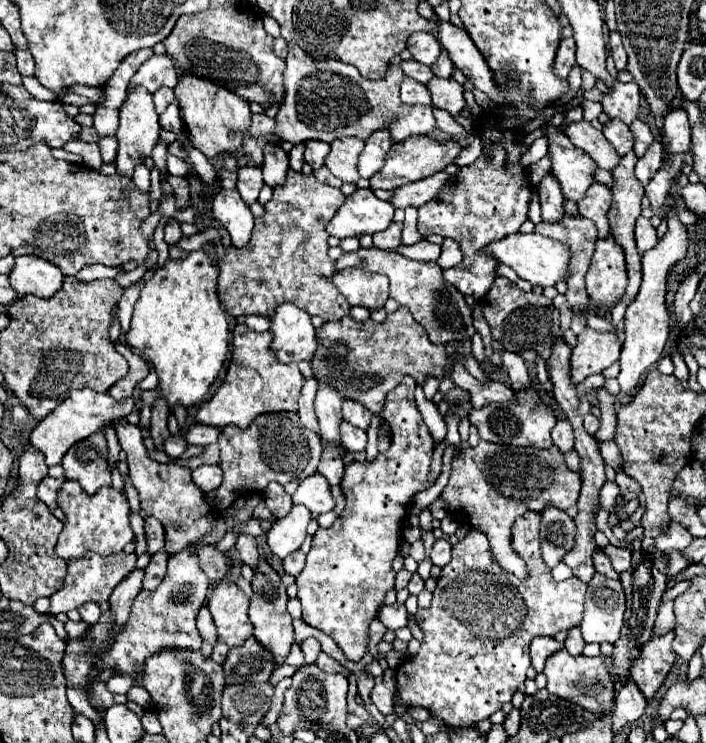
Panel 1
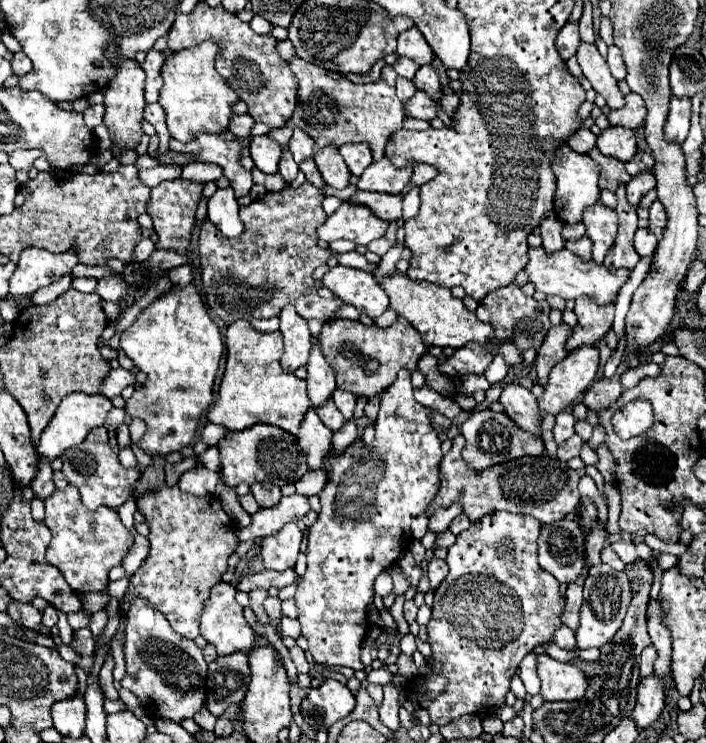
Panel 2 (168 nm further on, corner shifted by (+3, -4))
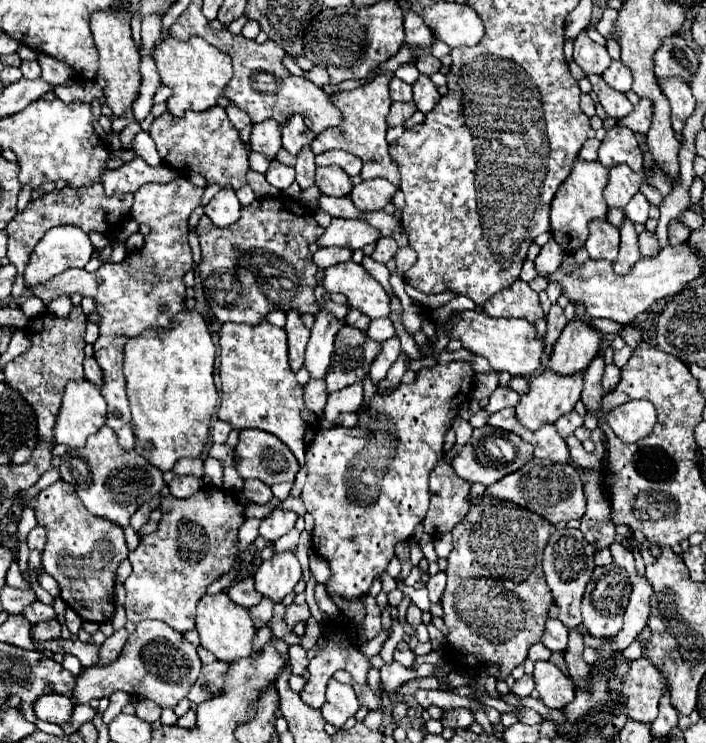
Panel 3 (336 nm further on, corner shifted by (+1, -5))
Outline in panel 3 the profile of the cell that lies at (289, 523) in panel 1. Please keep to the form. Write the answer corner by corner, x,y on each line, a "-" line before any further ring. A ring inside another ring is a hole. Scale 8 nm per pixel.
292,552
274,554
268,562
262,562
254,574
256,592
278,604
284,600
286,594
294,590
296,582
300,580
300,574
300,562

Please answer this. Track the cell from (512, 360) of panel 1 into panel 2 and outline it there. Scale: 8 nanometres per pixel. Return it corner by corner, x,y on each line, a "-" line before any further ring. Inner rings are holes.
506,383
500,395
500,403
506,407
504,411
524,429
540,437
538,429
538,403
530,389
520,387
516,383

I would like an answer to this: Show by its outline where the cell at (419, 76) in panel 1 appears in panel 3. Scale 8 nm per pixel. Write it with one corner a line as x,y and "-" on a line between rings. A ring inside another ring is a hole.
404,64
402,68
398,68
398,72
396,72
396,76
398,76
400,80
404,80
406,84
414,84
414,82
418,80
418,76
420,76
420,72
418,72
418,68
416,68
414,64

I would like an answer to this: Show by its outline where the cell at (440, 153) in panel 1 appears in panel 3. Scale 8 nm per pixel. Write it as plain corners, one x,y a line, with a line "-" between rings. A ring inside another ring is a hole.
374,178
374,180
364,180
362,184
356,184
350,200
354,200
354,206
362,208
362,212
372,212
372,210
382,210
394,196
398,188
390,184
384,178

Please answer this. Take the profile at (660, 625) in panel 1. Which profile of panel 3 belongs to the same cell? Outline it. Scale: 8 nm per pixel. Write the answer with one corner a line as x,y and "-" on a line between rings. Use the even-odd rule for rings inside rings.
646,658
630,662
630,670
624,676
608,680
608,692
624,696
626,716
636,722
652,724
658,716
658,704
662,696
662,676

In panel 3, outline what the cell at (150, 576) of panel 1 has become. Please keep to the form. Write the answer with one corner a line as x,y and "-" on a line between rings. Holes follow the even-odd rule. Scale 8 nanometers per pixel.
142,620
136,624
136,630
130,634
114,662
88,668
82,672
82,676
78,676
78,684
74,688
74,704
88,704
94,698
124,690
130,696
150,698
162,708
174,708
178,700
188,696
190,686
200,674
200,668
202,664
196,648
180,632
174,632
174,628
158,620

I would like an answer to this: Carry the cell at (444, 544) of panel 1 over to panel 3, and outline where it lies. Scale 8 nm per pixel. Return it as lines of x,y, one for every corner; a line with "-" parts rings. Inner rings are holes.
438,572
436,576
430,576
426,588
428,591
428,598
432,604
440,604
444,586
446,586
446,574
444,574
444,572

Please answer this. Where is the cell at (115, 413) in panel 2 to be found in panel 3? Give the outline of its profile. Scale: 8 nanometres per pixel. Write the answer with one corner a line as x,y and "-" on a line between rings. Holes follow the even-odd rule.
174,178
166,184
158,184
158,182
148,182
144,186
140,186
134,192
134,206
132,206
132,218
136,222
148,224
150,226
150,234
144,236
144,246
138,252
129,253
118,264
102,264
96,272
88,272
88,270
70,270
70,272
62,272
62,276
54,276
54,280
48,280
46,284
38,284
38,288
32,290
32,294
36,298
40,298
44,302
44,306
48,306
52,300
56,300
58,296
72,296
72,294
80,294
82,298
92,298
96,300
96,312
100,316
100,320
96,322
100,328
100,336
94,344
94,358
102,368
104,380
102,380
102,396
106,398
108,404
108,426
116,432
118,442
122,448
134,448
134,434
132,434
132,426
130,426
130,408
128,408
128,400
126,400
126,388
124,388
124,374
122,374
122,360
124,360
124,346
128,340
140,336
144,330
166,330
170,328
170,320
186,310
184,300
186,300
186,288
184,288
184,274
188,270
192,270
192,252
190,252
190,244
188,244
188,218
192,214
192,210
200,204
200,198
204,194
204,188
194,186
190,180
186,178

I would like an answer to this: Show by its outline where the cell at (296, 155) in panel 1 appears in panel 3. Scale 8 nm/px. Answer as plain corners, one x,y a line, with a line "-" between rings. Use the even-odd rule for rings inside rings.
272,160
272,162
270,162
270,168
268,168
268,172
266,172
264,176
266,176
266,180
268,180
274,188
286,190
286,188
294,182
294,168
284,166
284,164
280,164
278,160

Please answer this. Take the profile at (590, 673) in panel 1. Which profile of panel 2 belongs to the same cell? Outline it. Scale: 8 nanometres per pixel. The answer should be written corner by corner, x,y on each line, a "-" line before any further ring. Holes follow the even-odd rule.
546,653
538,655
538,677
542,681
540,695
544,697
544,701
574,701
574,699
584,697
588,689
588,675
580,667
576,667
574,663
556,661

